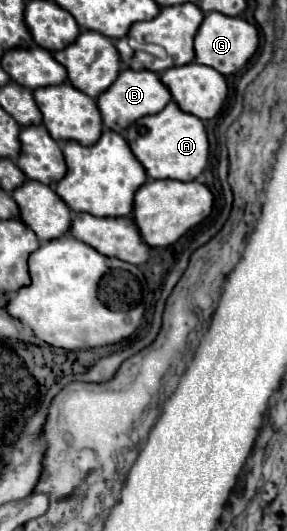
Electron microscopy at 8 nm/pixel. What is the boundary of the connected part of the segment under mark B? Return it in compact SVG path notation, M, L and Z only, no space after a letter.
M126 69L118 75L118 79L98 97L98 109L102 113L104 125L116 133L124 133L136 119L146 117L146 115L156 115L160 113L168 101L172 99L168 87L160 81L158 73L154 71L132 71Z

